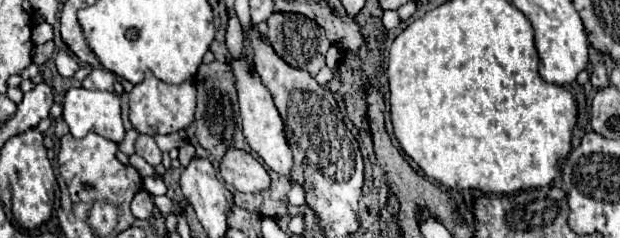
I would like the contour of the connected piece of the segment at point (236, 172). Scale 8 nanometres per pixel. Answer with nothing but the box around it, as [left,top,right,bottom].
[220,150,270,192]

